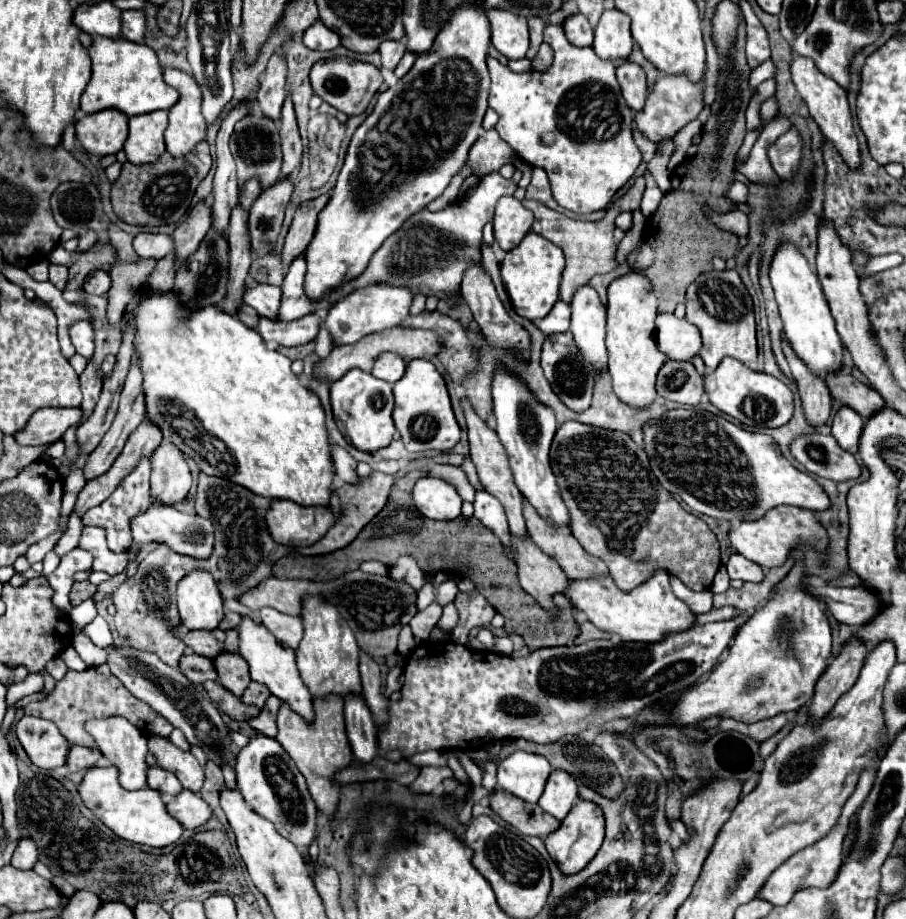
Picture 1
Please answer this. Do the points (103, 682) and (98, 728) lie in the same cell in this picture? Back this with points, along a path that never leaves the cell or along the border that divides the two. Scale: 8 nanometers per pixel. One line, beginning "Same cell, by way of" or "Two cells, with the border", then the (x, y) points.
Two cells, with the border (95, 746), (95, 739), (85, 728), (86, 723), (90, 719), (120, 716), (130, 721), (131, 724), (136, 725), (148, 737)

